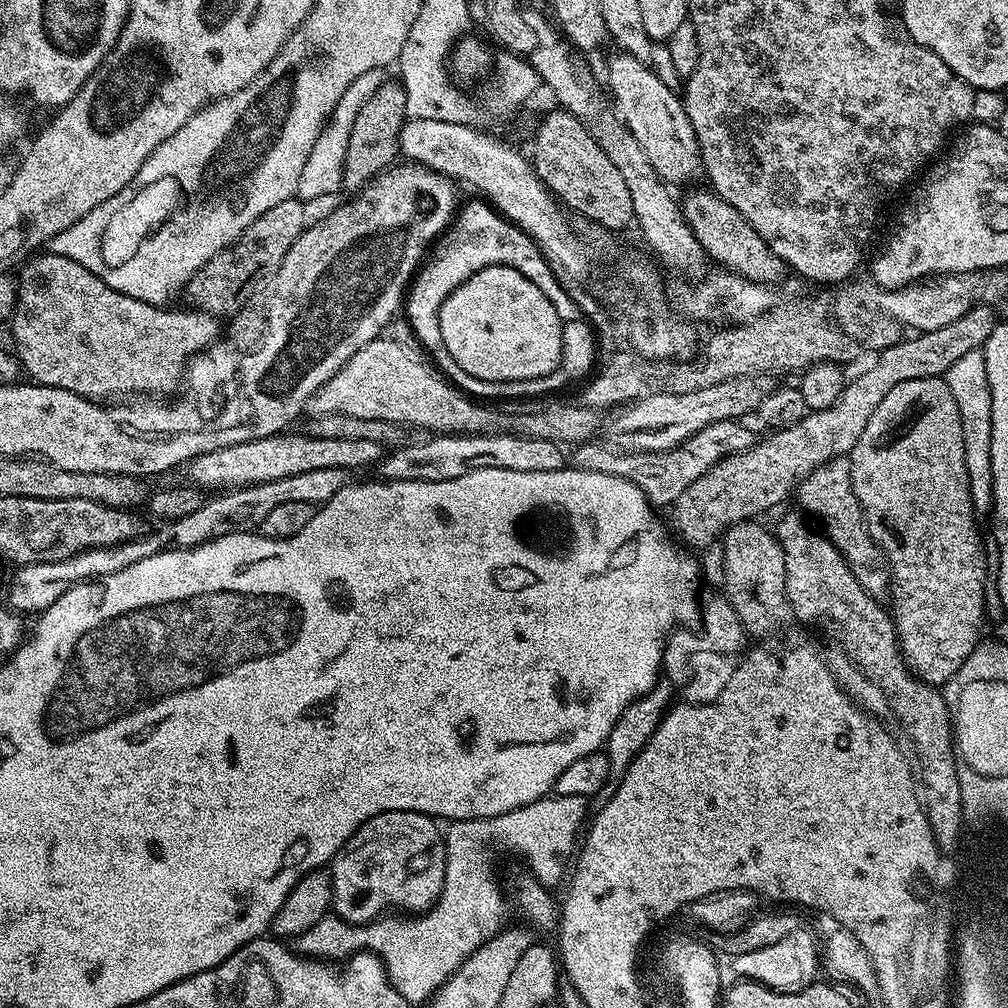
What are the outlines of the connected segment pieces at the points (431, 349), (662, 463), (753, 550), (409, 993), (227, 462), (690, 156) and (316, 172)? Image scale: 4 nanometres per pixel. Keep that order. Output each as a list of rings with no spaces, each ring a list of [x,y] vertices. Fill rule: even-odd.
[[[480,198],[477,199],[473,204],[468,204],[465,208],[463,205],[457,211],[452,223],[439,237],[438,243],[431,249],[427,259],[421,263],[407,289],[406,314],[408,312],[408,324],[412,327],[413,334],[420,339],[418,341],[419,347],[431,357],[436,367],[460,391],[468,393],[473,398],[483,398],[488,402],[496,402],[492,400],[520,400],[523,396],[544,396],[547,392],[556,392],[559,388],[574,383],[575,380],[581,379],[580,381],[583,381],[593,371],[594,365],[597,363],[598,344],[588,344],[588,340],[572,340],[572,344],[568,344],[568,360],[560,360],[560,365],[550,374],[533,380],[511,380],[510,382],[490,382],[482,378],[468,376],[466,370],[462,370],[458,366],[458,362],[454,362],[450,350],[446,350],[446,342],[442,342],[440,307],[447,296],[469,276],[468,252],[505,252],[508,255],[505,256],[508,265],[517,268],[520,272],[524,269],[524,248],[532,248],[536,244],[511,220],[505,219],[491,203]]]
[[[723,420],[714,422],[710,426],[702,426],[696,434],[686,438],[676,448],[665,452],[626,452],[615,446],[603,448],[597,442],[585,442],[571,453],[570,460],[573,465],[582,470],[591,472],[605,472],[614,474],[618,478],[626,478],[634,482],[646,494],[649,504],[653,506],[670,506],[694,482],[694,478],[702,478],[710,466],[722,462],[727,456],[745,452],[752,447],[754,437],[750,429],[740,420]]]
[[[745,522],[742,524],[733,524],[727,532],[723,533],[722,541],[724,540],[724,588],[722,588],[723,595],[729,600],[729,604],[733,605],[738,610],[738,615],[741,618],[742,626],[745,633],[749,637],[752,636],[764,636],[767,632],[780,632],[788,623],[793,623],[794,617],[792,614],[792,607],[790,602],[786,598],[786,558],[784,557],[784,551],[779,542],[776,541],[775,535],[771,531],[768,532],[760,525],[760,522]]]
[[[553,795],[489,820],[449,823],[444,841],[446,878],[440,899],[427,912],[400,918],[404,920],[381,918],[370,924],[348,924],[327,914],[317,922],[316,933],[307,931],[295,937],[295,951],[332,962],[343,961],[354,952],[373,952],[384,964],[394,990],[410,1006],[427,1005],[468,956],[505,927],[509,901],[506,896],[504,901],[500,884],[492,877],[492,847],[525,856],[532,867],[531,875],[545,886],[553,886],[563,878],[564,867],[569,867],[573,859],[582,825],[589,815],[584,804],[587,803],[582,796]]]
[[[267,436],[238,446],[226,446],[210,454],[195,456],[186,465],[193,485],[201,490],[231,490],[244,488],[248,484],[274,482],[278,478],[290,478],[294,474],[306,474],[306,470],[330,470],[331,468],[368,468],[379,465],[386,455],[386,448],[367,439],[314,438],[301,436]]]
[[[620,50],[616,54],[608,60],[610,100],[616,115],[623,120],[630,134],[638,138],[638,146],[642,146],[646,158],[650,158],[650,166],[654,166],[654,170],[672,186],[683,180],[692,180],[696,175],[699,177],[702,172],[700,147],[683,99],[666,86],[647,63],[625,51]]]
[[[385,69],[366,70],[366,74],[358,74],[350,86],[346,86],[342,98],[338,98],[338,106],[330,114],[330,118],[322,126],[322,134],[318,134],[318,142],[310,149],[306,158],[306,166],[302,166],[302,175],[298,177],[296,196],[305,202],[320,200],[331,192],[340,192],[344,182],[344,163],[346,162],[346,146],[350,146],[350,129],[354,126],[354,118],[358,118],[358,110],[374,95],[374,90],[382,86],[386,79]]]

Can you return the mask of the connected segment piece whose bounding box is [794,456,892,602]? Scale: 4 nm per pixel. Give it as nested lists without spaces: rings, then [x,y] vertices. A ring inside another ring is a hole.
[[[838,456],[818,466],[808,477],[800,481],[794,496],[795,499],[800,499],[799,507],[809,517],[820,516],[821,522],[824,523],[822,525],[824,535],[830,542],[834,542],[838,554],[846,558],[854,578],[858,578],[862,585],[862,590],[866,590],[870,598],[881,602],[887,601],[892,590],[892,571],[884,552],[874,543],[872,535],[868,532],[864,511],[860,509],[860,503],[854,494],[854,486],[850,482],[849,457]]]

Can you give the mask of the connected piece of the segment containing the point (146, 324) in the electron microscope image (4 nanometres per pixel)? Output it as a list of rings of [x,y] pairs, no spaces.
[[[50,251],[33,255],[19,272],[16,309],[10,321],[19,367],[25,373],[28,371],[32,375],[29,377],[37,384],[70,390],[87,400],[108,402],[133,394],[175,393],[181,387],[188,361],[222,335],[221,321],[208,312],[147,304],[138,298],[130,298],[130,294],[106,286],[106,282],[86,266]]]

